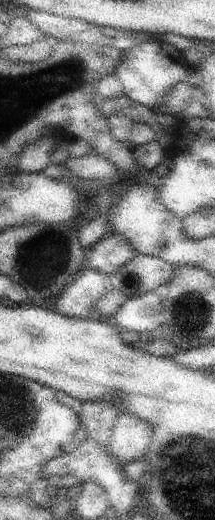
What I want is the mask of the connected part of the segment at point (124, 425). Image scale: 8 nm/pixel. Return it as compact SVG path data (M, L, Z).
M121 413L113 427L109 449L113 457L125 467L129 463L143 461L151 445L151 439L153 439L153 429L149 423L145 423L135 415Z

